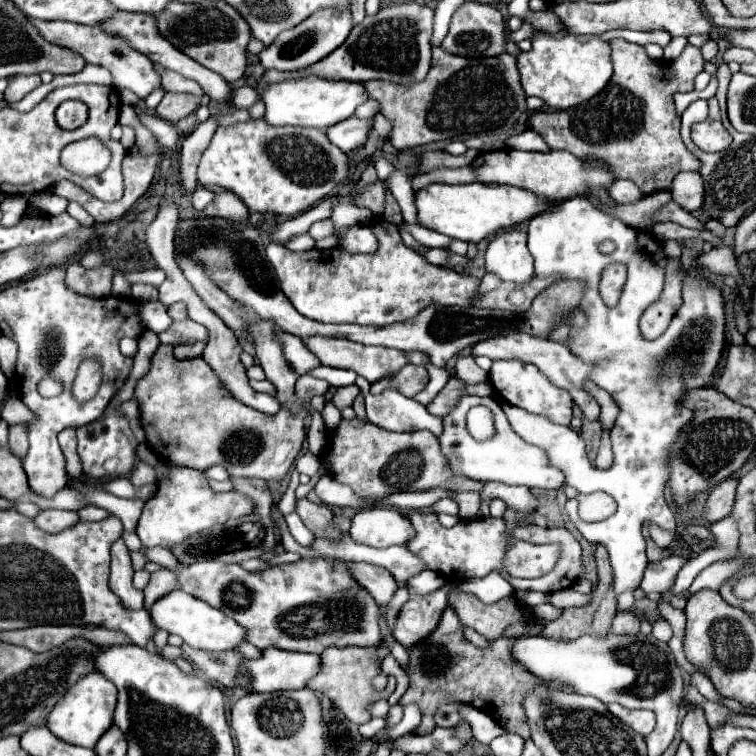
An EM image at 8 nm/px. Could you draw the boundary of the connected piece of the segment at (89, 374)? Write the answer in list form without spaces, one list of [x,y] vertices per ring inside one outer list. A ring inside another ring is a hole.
[[[87,358],[83,360],[83,364],[79,366],[79,372],[75,376],[73,382],[73,398],[77,398],[79,402],[87,402],[91,400],[97,390],[101,386],[101,364],[97,358]]]

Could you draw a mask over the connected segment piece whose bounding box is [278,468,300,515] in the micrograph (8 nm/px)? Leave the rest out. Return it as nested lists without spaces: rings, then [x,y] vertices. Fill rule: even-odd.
[[[294,468],[291,472],[291,480],[289,485],[284,492],[283,498],[278,504],[278,509],[282,515],[286,515],[295,511],[297,500],[295,496],[295,490],[298,485],[300,485],[299,476],[300,474],[297,472],[296,468]]]

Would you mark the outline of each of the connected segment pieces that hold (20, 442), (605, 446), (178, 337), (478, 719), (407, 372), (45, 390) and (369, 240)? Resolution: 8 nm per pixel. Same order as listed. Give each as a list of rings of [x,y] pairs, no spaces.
[[[15,424],[9,428],[9,448],[13,454],[17,454],[19,458],[23,458],[27,454],[29,442],[27,442],[27,432],[25,432],[25,424]]]
[[[603,429],[600,446],[595,459],[595,466],[599,469],[607,469],[613,464],[613,452],[610,440],[610,431]]]
[[[185,320],[185,322],[173,322],[171,330],[159,334],[161,342],[171,344],[171,346],[179,346],[183,342],[207,342],[209,340],[209,332],[205,326],[193,322],[193,320]]]
[[[460,704],[460,711],[463,718],[471,725],[473,737],[485,745],[489,745],[496,736],[507,732],[489,714],[477,710],[470,704]]]
[[[407,364],[401,372],[399,372],[399,380],[397,378],[383,378],[375,384],[371,384],[371,394],[381,394],[385,388],[395,388],[399,390],[403,396],[415,396],[417,392],[421,392],[429,382],[429,374],[423,366],[415,366],[415,364]]]
[[[43,378],[41,384],[39,384],[39,390],[41,390],[41,394],[45,394],[45,396],[55,396],[55,394],[61,392],[61,384],[57,384],[53,378],[51,378],[51,380],[49,380],[49,378]]]
[[[349,226],[349,230],[339,238],[337,248],[349,252],[349,254],[373,254],[377,252],[377,236],[369,226]]]

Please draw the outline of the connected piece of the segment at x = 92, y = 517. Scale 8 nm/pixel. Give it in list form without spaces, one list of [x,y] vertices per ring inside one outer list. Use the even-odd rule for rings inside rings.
[[[85,506],[81,512],[79,512],[81,520],[89,520],[89,522],[97,522],[97,520],[105,520],[105,516],[109,516],[107,510],[99,508],[99,506]]]

